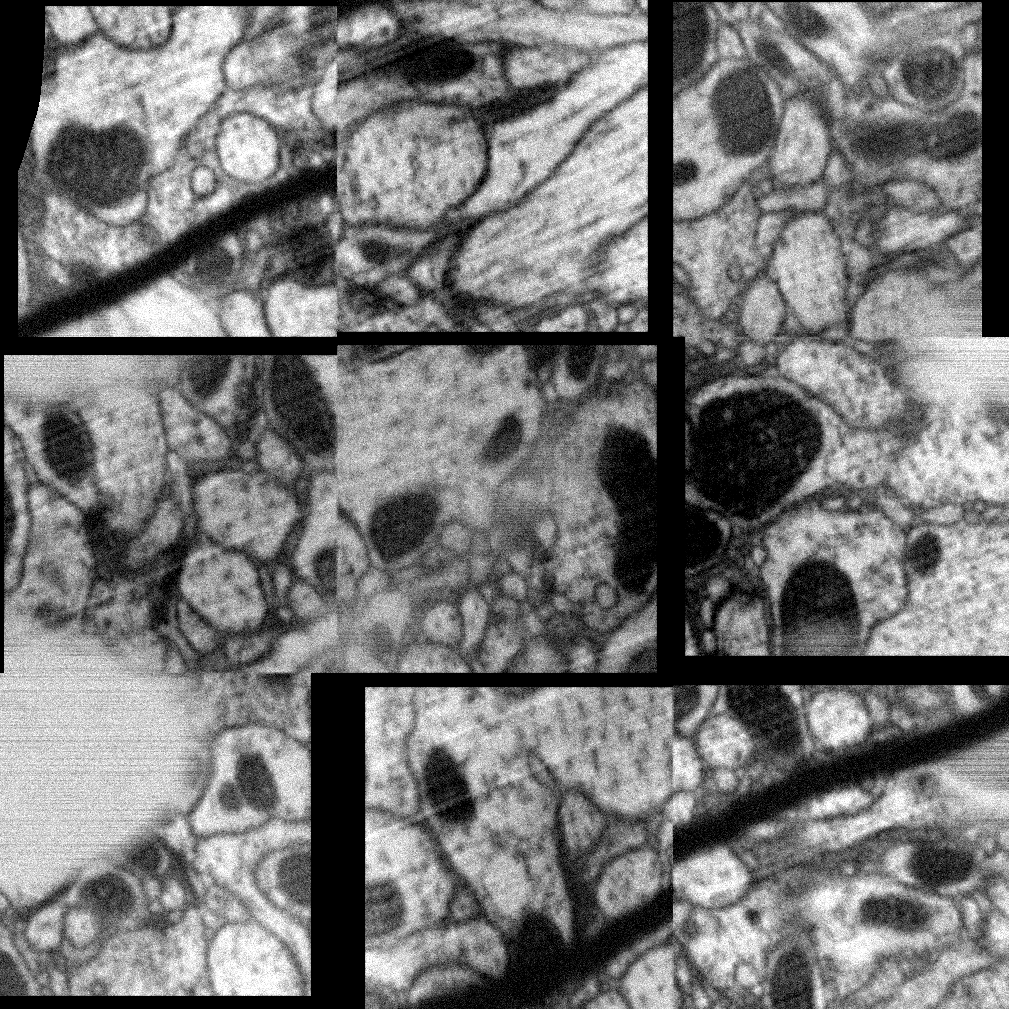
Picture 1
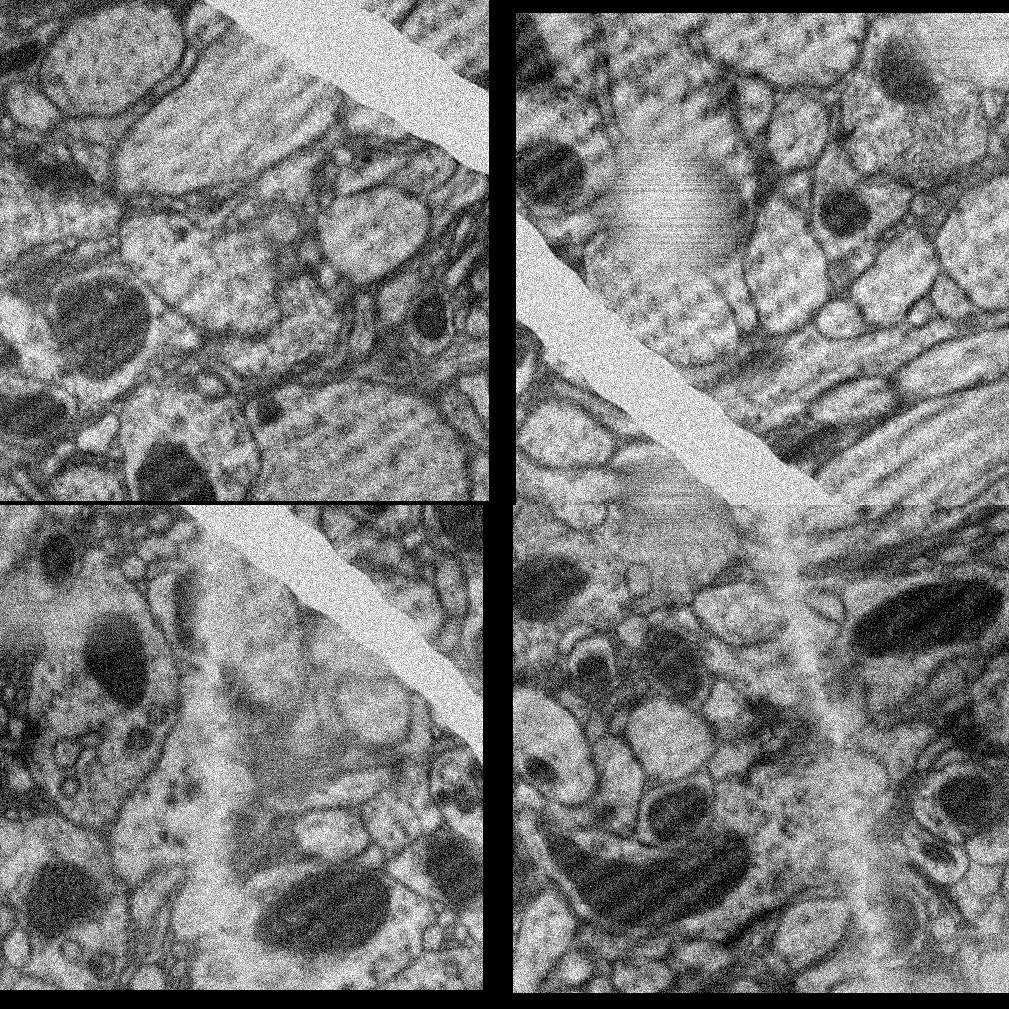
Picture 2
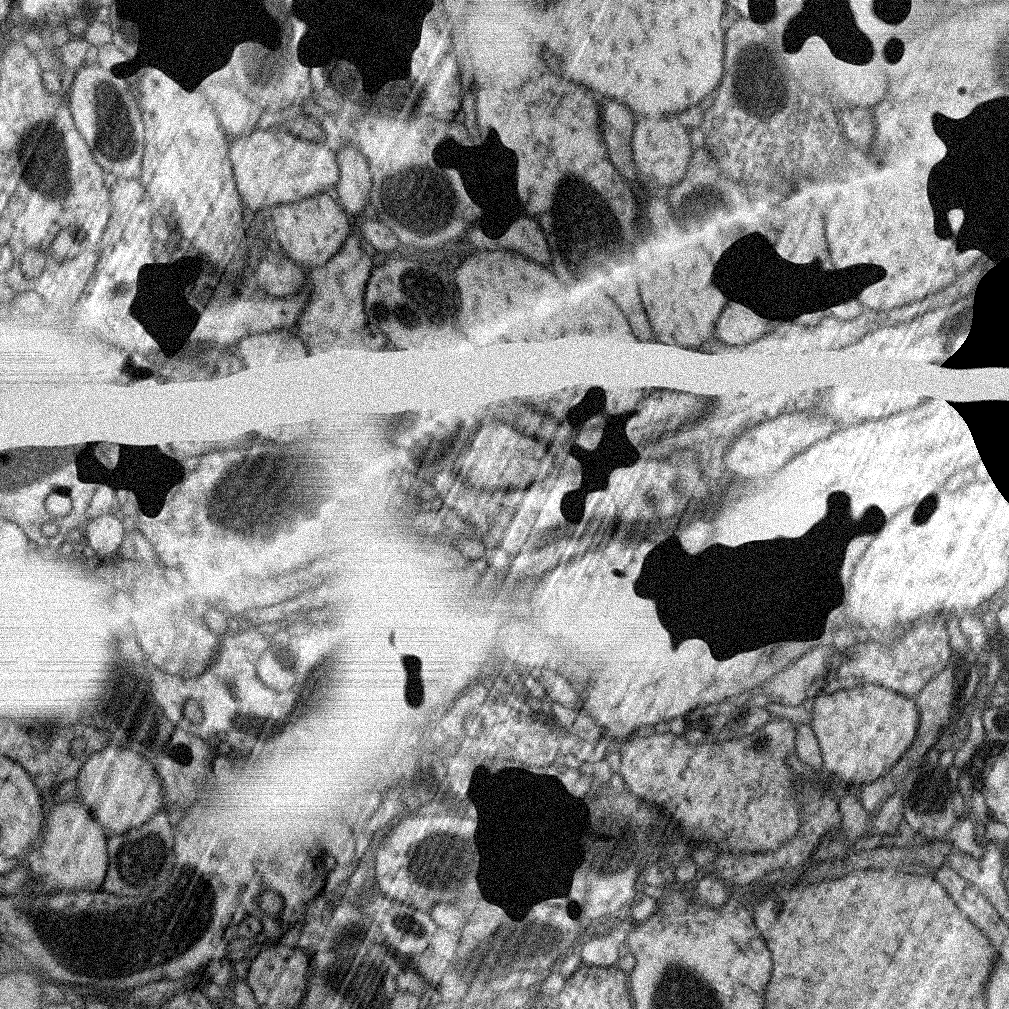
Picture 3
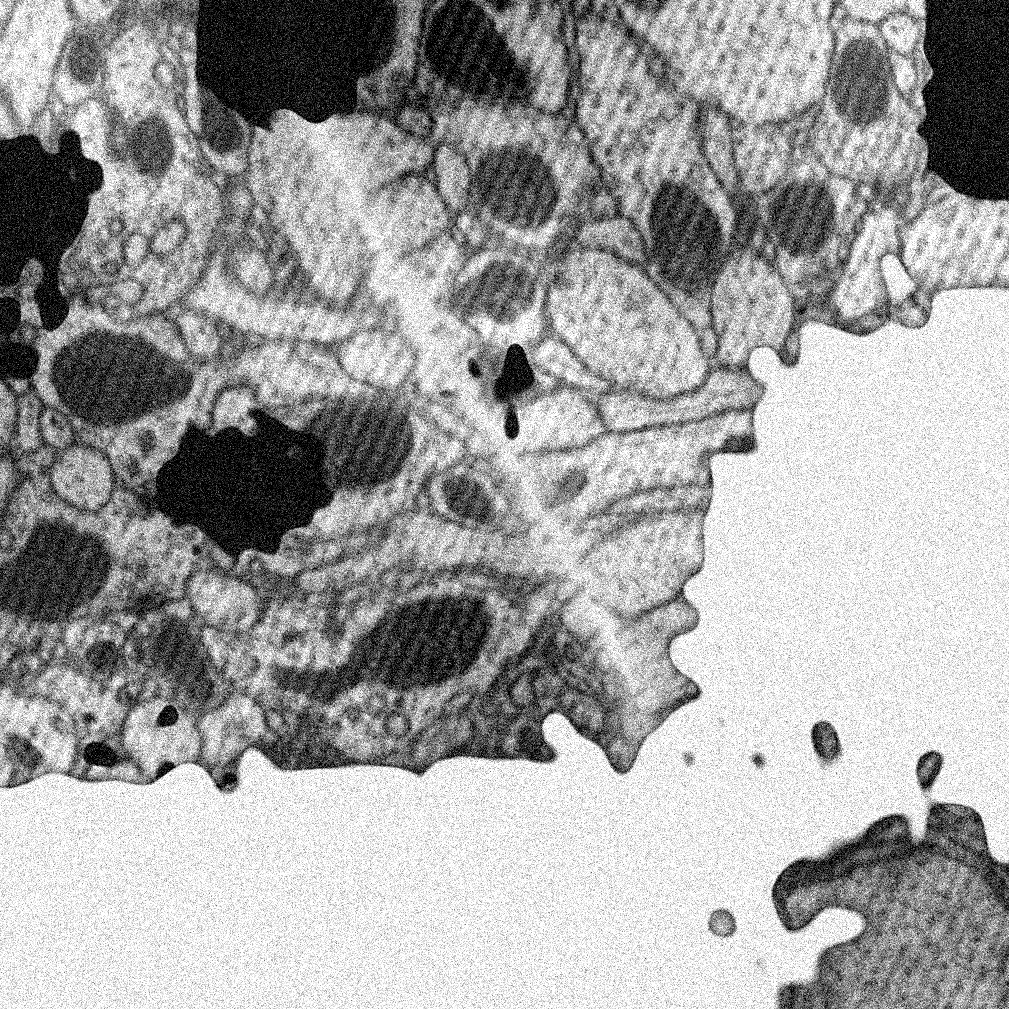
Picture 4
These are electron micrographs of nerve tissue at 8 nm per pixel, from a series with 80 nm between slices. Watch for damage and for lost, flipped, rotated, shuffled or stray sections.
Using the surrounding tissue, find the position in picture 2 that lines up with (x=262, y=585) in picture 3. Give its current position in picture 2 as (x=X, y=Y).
(x=807, y=540)

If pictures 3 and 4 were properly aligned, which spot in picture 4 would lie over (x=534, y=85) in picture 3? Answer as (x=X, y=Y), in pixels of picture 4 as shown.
(x=640, y=80)

